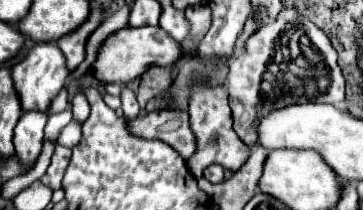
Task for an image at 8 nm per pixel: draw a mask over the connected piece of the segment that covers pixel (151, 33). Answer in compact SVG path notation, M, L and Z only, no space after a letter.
M125 27L111 33L99 51L97 61L93 63L95 77L105 83L129 83L141 77L149 67L171 67L181 57L181 45L169 37L161 27Z

